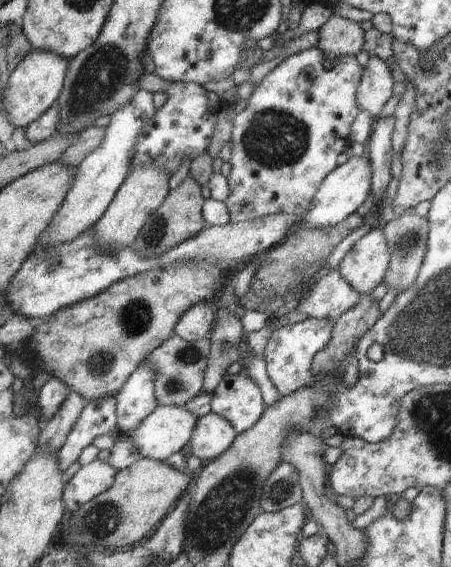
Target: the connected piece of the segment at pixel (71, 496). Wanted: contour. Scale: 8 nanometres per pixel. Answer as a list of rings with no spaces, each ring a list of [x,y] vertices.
[[[99,459],[81,466],[65,483],[62,493],[62,502],[67,511],[66,519],[80,506],[107,491],[113,485],[116,473],[117,470],[112,465]]]

